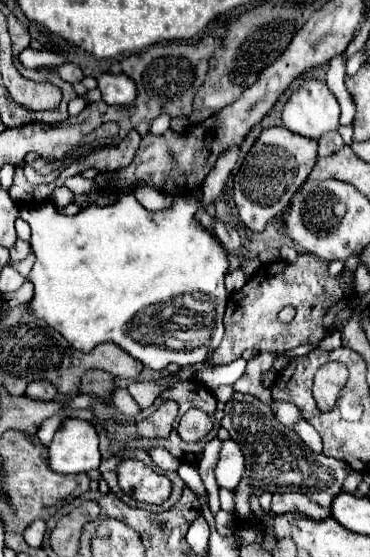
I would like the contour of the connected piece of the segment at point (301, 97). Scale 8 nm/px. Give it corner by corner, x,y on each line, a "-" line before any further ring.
307,80
291,94
283,110
287,130
319,140
325,132
339,128
339,102
321,80

